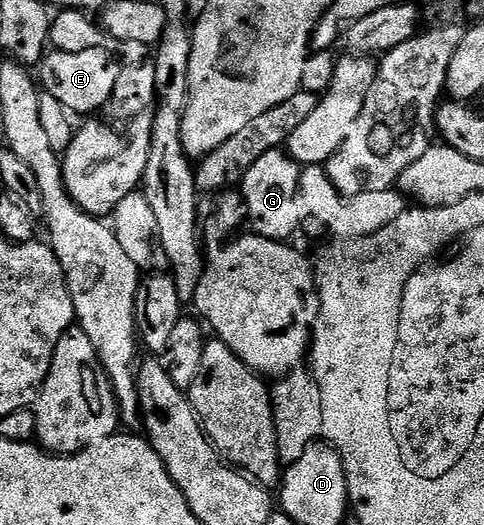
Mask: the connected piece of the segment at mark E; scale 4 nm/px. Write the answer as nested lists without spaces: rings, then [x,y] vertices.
[[[89,45],[81,53],[65,53],[51,49],[37,65],[37,79],[42,90],[57,97],[57,101],[61,101],[68,113],[75,114],[76,111],[79,115],[87,115],[90,111],[99,111],[110,104],[113,85],[117,85],[120,70],[121,63],[109,52],[102,51],[95,45]]]

